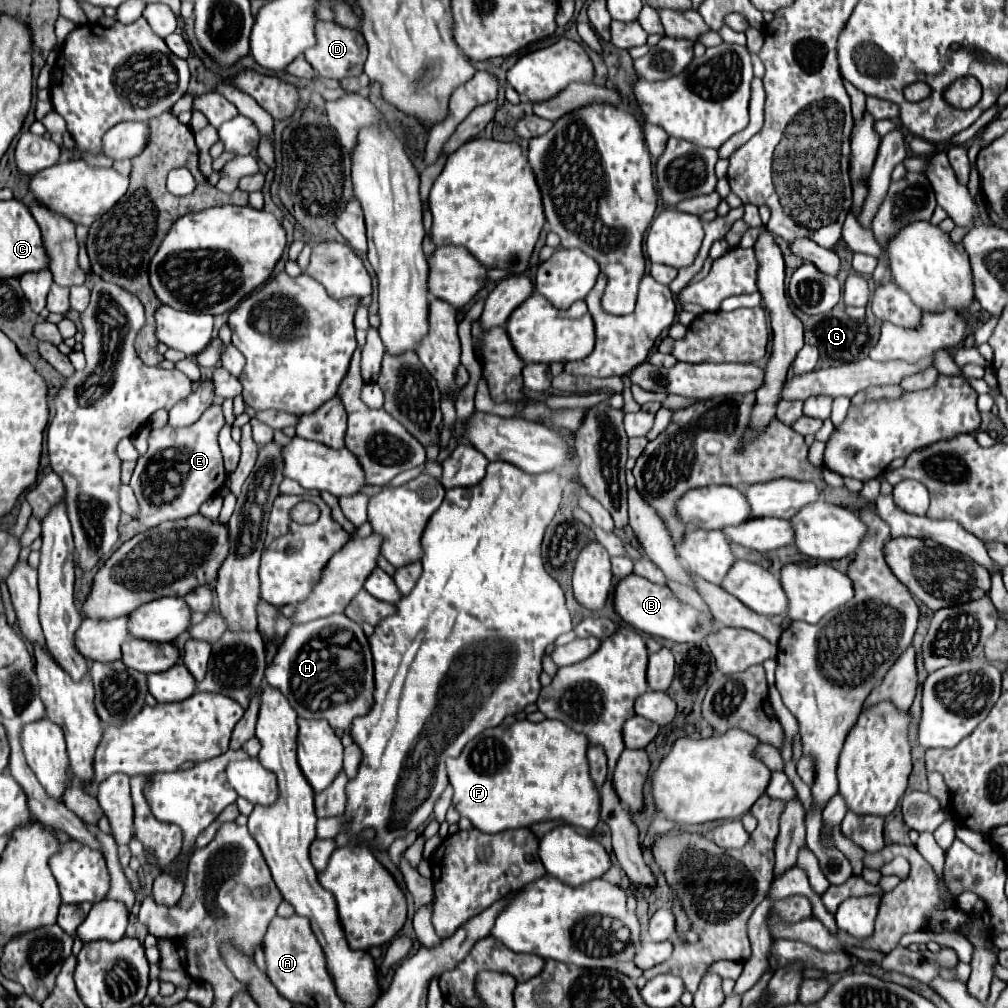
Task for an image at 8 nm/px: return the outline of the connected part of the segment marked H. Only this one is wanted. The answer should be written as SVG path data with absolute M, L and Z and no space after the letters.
M329 615L303 625L293 625L283 645L279 647L273 663L265 671L265 681L277 687L301 719L327 719L333 729L351 727L353 717L365 715L373 707L373 659L369 641L359 623L347 615Z

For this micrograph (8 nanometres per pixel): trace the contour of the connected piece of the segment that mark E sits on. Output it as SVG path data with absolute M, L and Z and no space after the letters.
M211 405L199 421L183 429L151 429L149 449L137 459L137 467L131 477L133 493L139 503L139 525L143 529L157 527L163 521L173 521L199 513L201 503L213 497L225 483L227 471L223 455L217 445L219 429L225 425L219 405Z

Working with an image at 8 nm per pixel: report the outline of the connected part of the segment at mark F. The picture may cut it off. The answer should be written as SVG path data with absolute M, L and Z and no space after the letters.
M527 719L515 721L509 727L485 729L469 741L461 755L447 759L447 775L453 787L453 807L461 817L467 817L475 829L483 833L501 833L505 829L529 827L539 821L563 821L575 827L593 829L599 821L599 793L593 787L587 765L587 739L585 735L565 727L555 719L531 723Z

